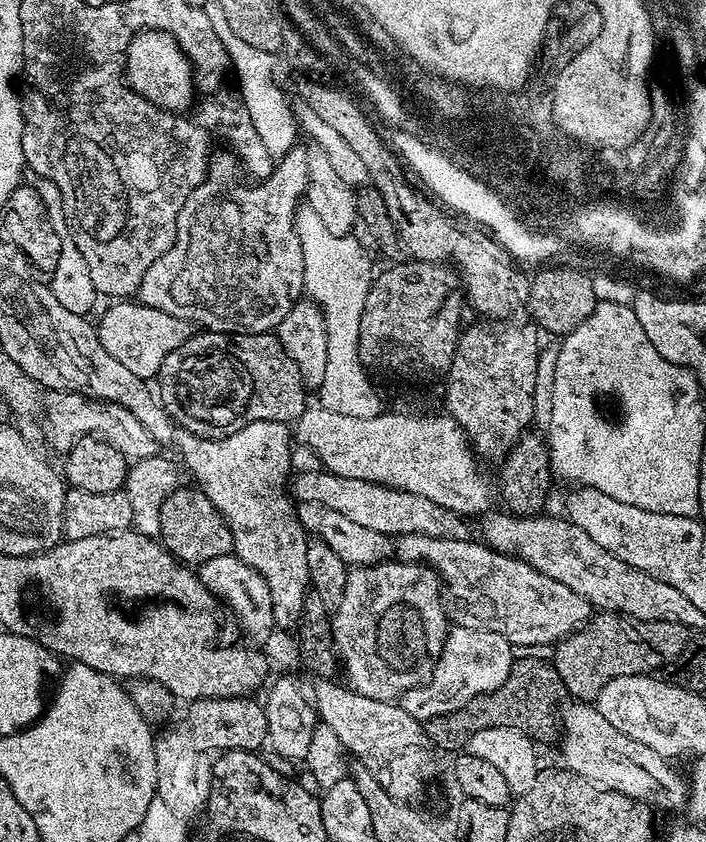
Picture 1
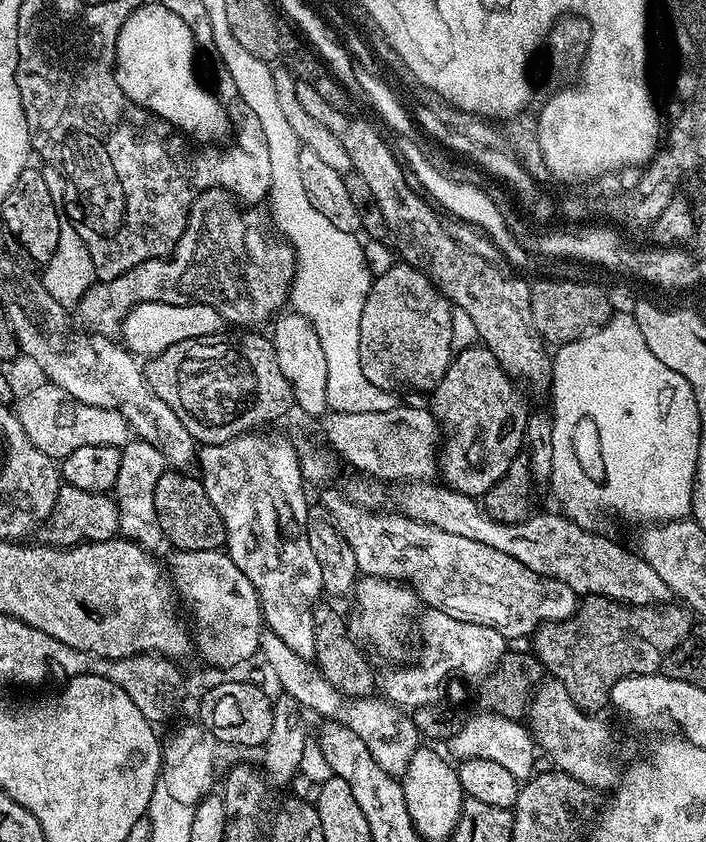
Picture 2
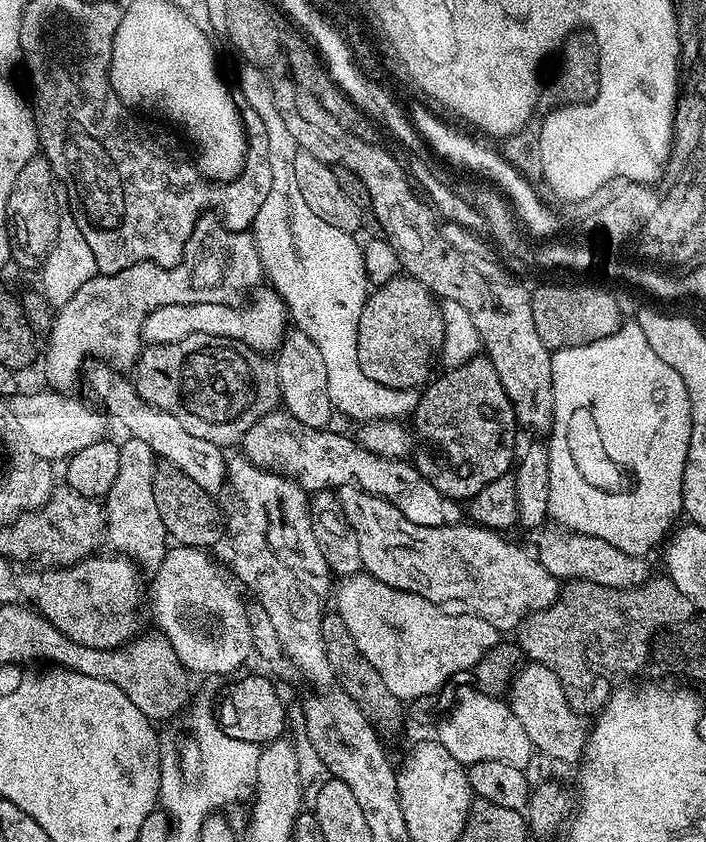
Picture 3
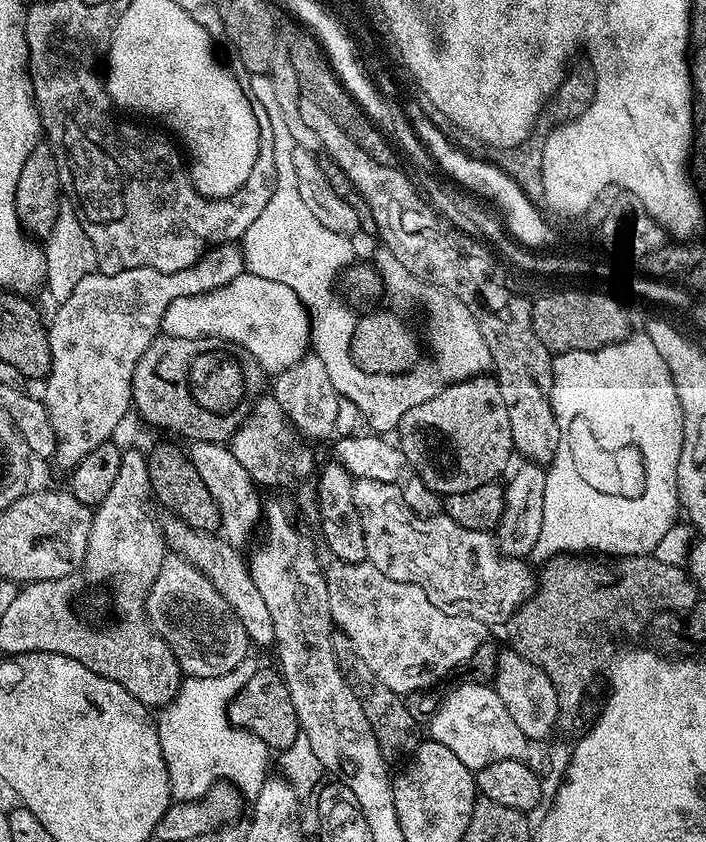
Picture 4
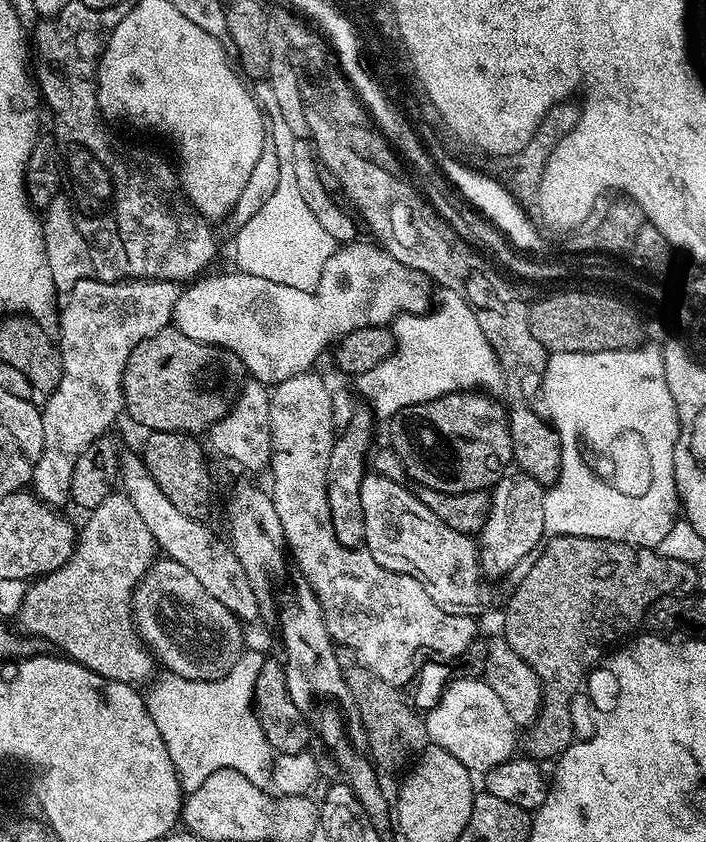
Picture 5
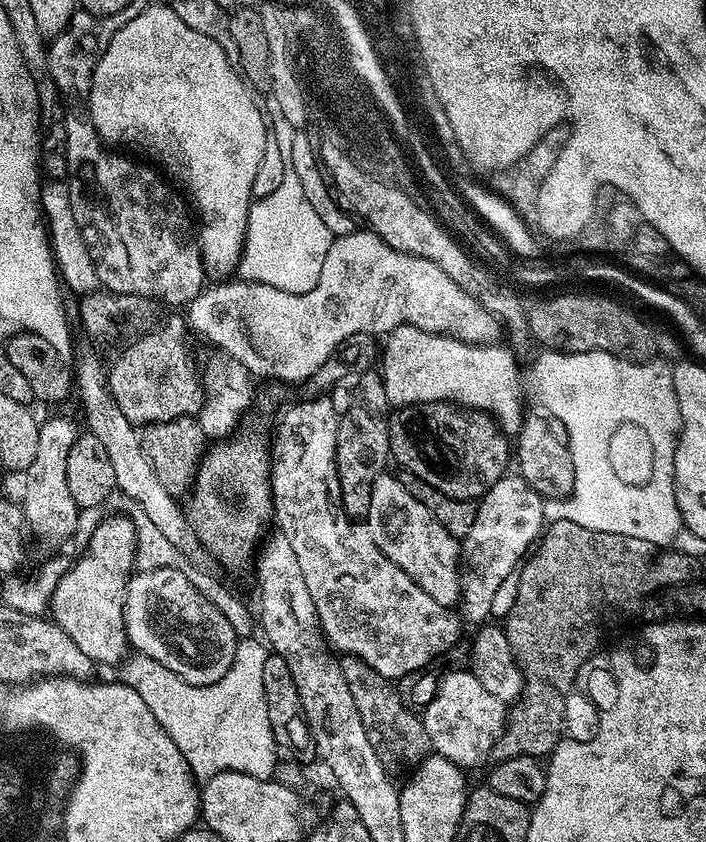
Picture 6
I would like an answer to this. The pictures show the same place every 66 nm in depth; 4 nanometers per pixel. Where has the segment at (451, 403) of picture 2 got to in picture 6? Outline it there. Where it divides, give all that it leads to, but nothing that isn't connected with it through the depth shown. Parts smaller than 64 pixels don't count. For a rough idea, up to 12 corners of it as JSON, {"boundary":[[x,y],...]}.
{"boundary":[[397,407],[388,451],[434,490],[473,502],[510,468],[493,417]]}

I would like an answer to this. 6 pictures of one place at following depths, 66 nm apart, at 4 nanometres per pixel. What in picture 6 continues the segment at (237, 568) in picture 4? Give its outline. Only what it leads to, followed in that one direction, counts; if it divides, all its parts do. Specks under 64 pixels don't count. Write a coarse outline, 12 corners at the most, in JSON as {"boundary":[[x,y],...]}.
{"boundary":[[105,365],[75,367],[87,431],[110,457],[119,495],[189,558],[200,540],[162,486],[140,432],[108,391]]}

